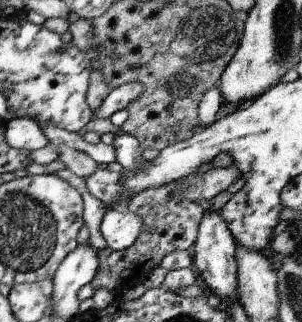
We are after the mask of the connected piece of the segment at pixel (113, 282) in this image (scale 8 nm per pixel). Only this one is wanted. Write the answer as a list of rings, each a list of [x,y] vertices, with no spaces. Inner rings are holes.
[[[181,180],[152,187],[129,200],[126,210],[135,212],[143,218],[142,232],[134,244],[123,251],[98,250],[99,267],[95,277],[91,280],[94,290],[104,287],[111,293],[127,291],[133,285],[146,280],[152,271],[160,266],[161,260],[168,253],[192,251],[204,211],[201,205],[183,198]]]

